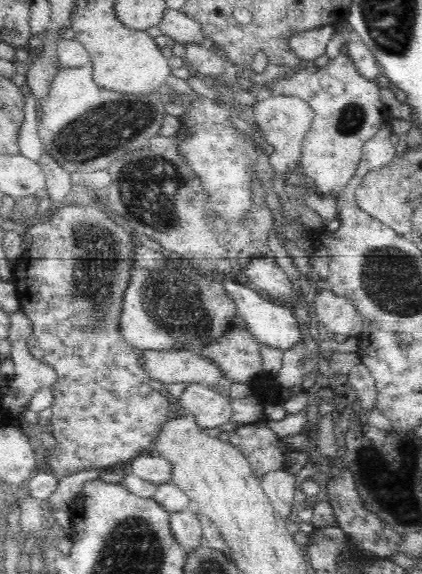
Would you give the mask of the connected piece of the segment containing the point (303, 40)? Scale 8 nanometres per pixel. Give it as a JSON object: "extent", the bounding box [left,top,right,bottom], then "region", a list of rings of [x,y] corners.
{"extent":[289,23,340,59],"region":[[[340,23],[329,24],[293,34],[291,40],[289,40],[291,51],[297,54],[300,59],[316,59],[325,54],[327,43],[331,40],[331,36],[335,34],[339,25]]]}

